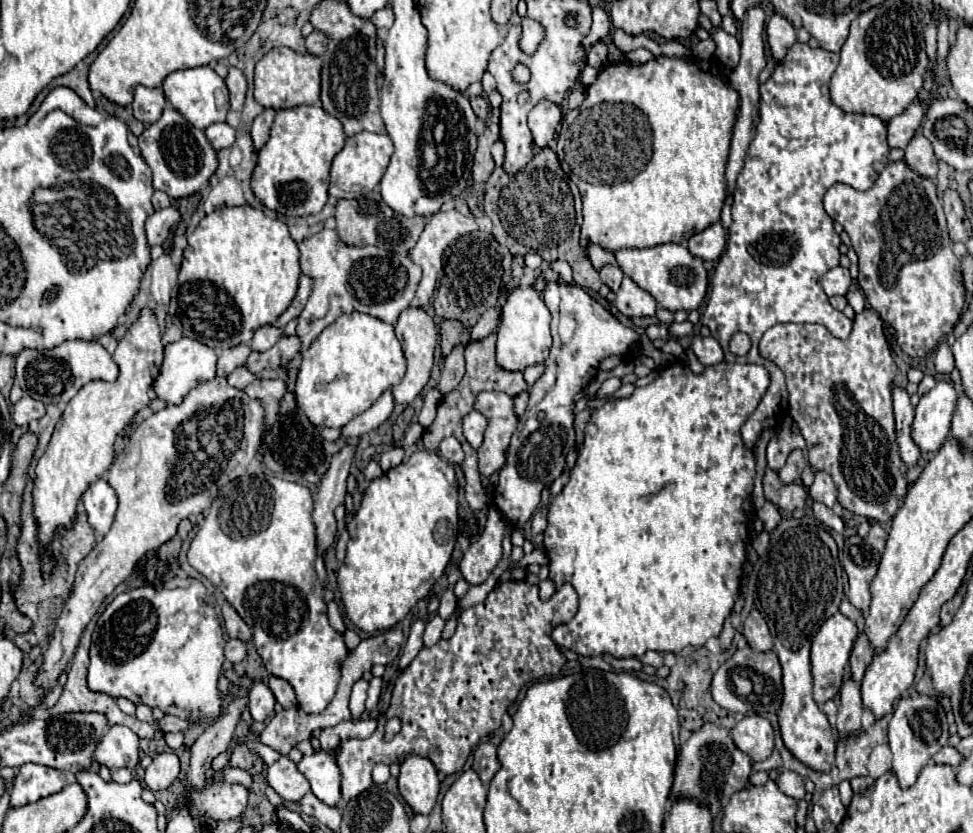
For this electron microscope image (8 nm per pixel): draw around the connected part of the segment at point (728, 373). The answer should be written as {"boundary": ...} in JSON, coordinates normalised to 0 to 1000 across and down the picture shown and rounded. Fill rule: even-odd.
{"boundary":[[[695,433],[689,441],[678,443],[676,453],[662,462],[654,465],[647,477],[631,479],[621,484],[617,491],[610,491],[606,505],[600,515],[600,532],[594,544],[592,558],[586,563],[586,575],[571,594],[563,609],[563,633],[559,637],[559,659],[565,671],[565,695],[567,697],[584,697],[596,719],[596,731],[588,745],[571,750],[565,760],[573,777],[586,779],[600,789],[610,789],[619,784],[635,786],[635,789],[660,789],[662,782],[672,779],[678,784],[699,784],[707,774],[721,777],[730,765],[740,762],[744,743],[750,738],[754,721],[758,719],[758,702],[763,690],[763,678],[767,673],[769,657],[769,616],[765,611],[767,597],[765,592],[773,592],[775,577],[775,549],[769,549],[769,539],[765,539],[761,513],[779,489],[787,465],[791,462],[789,445],[775,436],[738,436],[726,441],[724,448],[711,448],[707,436]]]}

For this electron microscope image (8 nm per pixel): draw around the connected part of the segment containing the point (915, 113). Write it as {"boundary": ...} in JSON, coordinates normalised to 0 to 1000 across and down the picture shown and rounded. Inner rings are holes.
{"boundary":[[[939,121],[927,138],[921,138],[913,145],[913,174],[929,179],[931,172],[946,155],[950,143],[950,131],[946,121]]]}

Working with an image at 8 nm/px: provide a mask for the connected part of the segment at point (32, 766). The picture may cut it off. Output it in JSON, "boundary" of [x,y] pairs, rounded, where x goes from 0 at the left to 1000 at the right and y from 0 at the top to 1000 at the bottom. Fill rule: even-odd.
{"boundary":[[[25,916],[14,935],[10,969],[23,969],[39,959],[45,959],[49,954],[55,954],[66,942],[68,942],[66,926],[37,916]]]}

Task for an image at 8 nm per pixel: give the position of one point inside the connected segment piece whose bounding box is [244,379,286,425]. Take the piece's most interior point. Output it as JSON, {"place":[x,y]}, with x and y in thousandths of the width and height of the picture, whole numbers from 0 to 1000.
{"place":[277,471]}

